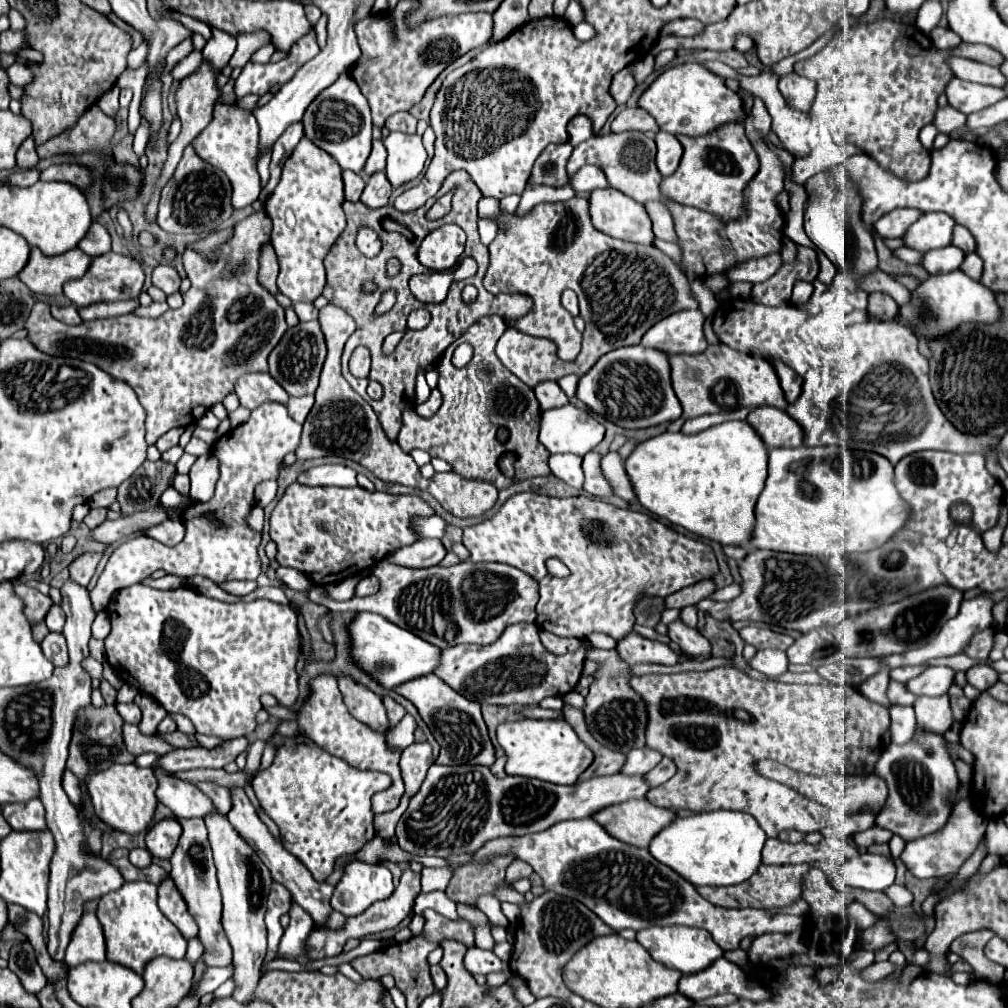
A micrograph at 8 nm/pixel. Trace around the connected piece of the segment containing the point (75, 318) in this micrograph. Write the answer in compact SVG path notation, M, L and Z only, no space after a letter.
M51 305L51 315L67 325L79 325L81 323L81 317L77 313L77 307L75 305L69 305L69 307L57 307L57 305Z

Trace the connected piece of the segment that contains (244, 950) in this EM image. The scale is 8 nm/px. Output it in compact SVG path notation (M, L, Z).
M219 811L211 813L205 821L209 831L209 843L217 867L217 879L223 893L223 929L233 949L233 975L235 981L233 999L241 1005L249 1005L253 1001L255 985L261 977L259 967L265 957L267 947L267 929L265 929L265 911L267 911L267 895L271 887L271 873L257 857L257 853L235 833L229 825L227 817Z

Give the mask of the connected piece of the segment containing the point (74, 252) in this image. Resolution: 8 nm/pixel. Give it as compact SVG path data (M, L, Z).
M31 247L31 257L17 277L33 293L61 295L63 283L75 277L83 277L89 265L91 265L91 257L85 255L79 247L69 249L67 253L61 253L55 257L47 257L39 249Z

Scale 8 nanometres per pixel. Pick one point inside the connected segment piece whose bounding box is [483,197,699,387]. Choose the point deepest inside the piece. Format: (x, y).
(624, 288)

